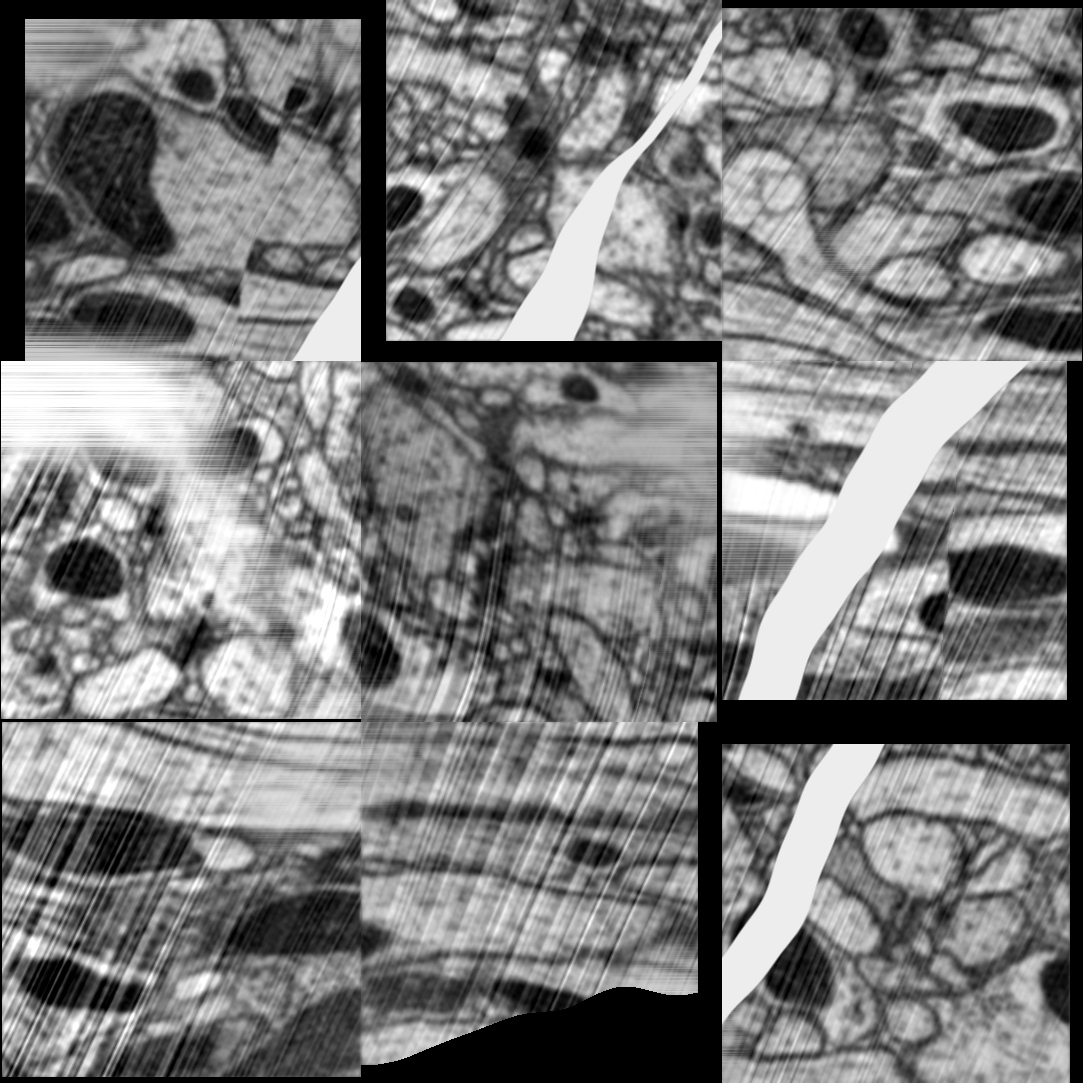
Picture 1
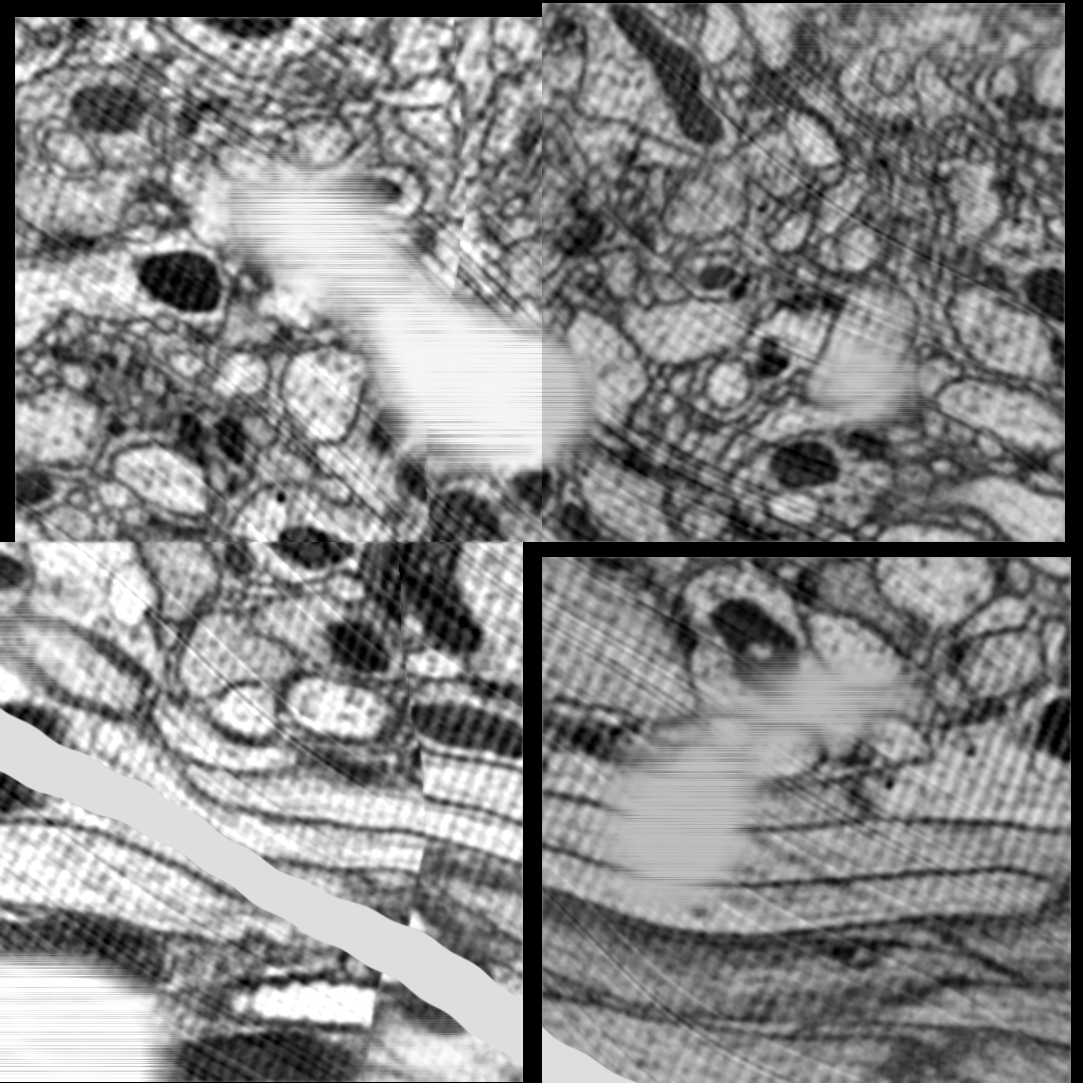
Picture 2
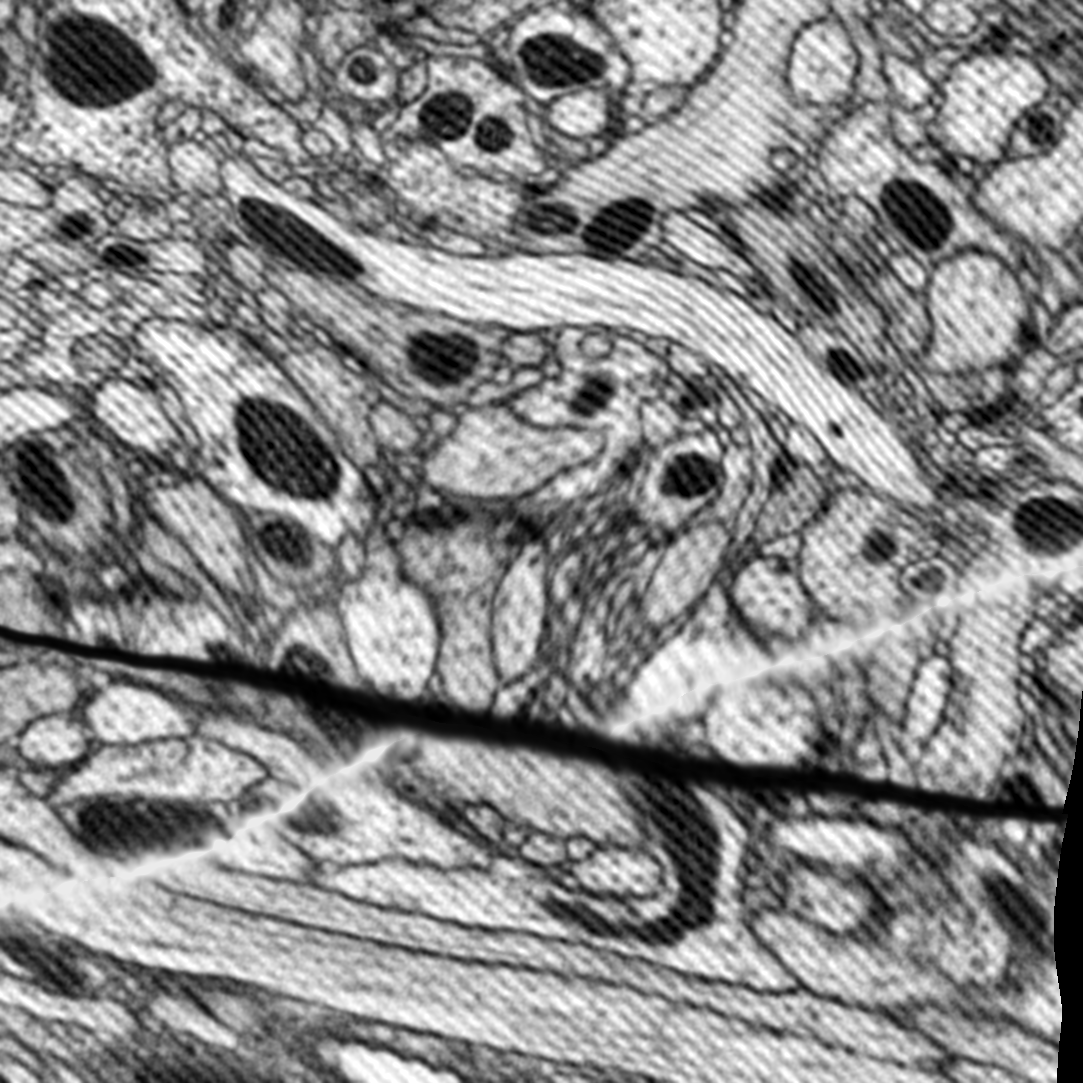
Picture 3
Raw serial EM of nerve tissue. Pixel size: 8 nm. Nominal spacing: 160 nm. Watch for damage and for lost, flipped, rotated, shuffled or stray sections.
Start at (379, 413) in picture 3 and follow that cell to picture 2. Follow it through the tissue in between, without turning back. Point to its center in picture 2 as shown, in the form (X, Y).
(533, 314)

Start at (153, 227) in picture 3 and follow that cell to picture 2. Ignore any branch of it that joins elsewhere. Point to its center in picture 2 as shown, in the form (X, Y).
(322, 141)

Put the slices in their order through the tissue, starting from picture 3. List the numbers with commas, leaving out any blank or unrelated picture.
3, 1, 2

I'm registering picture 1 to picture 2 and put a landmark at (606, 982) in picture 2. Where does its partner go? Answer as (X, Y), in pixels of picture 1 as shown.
(1011, 478)

